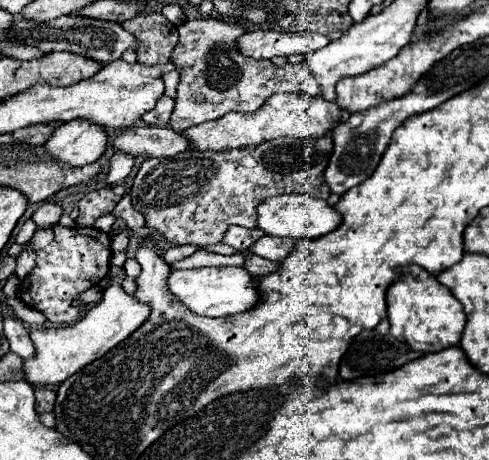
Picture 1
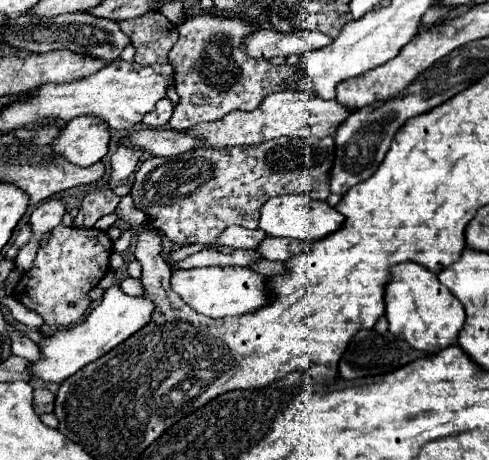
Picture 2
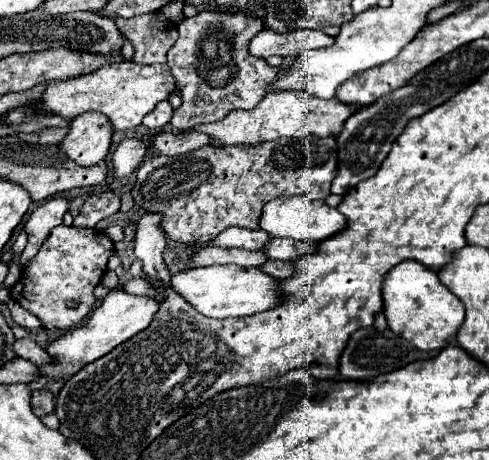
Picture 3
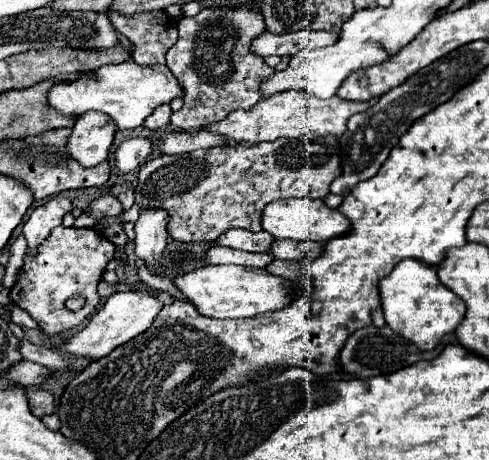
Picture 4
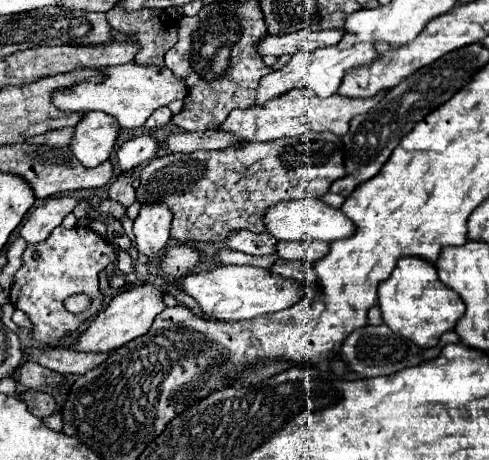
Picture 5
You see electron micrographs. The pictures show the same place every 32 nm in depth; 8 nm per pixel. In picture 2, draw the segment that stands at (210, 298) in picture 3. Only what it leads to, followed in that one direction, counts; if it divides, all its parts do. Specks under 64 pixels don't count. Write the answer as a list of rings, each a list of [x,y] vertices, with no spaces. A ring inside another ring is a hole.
[[[224,266],[224,268],[192,268],[192,270],[174,270],[170,278],[172,290],[198,314],[210,318],[226,318],[240,316],[262,308],[268,302],[268,292],[264,288],[266,276],[256,274],[248,268]]]

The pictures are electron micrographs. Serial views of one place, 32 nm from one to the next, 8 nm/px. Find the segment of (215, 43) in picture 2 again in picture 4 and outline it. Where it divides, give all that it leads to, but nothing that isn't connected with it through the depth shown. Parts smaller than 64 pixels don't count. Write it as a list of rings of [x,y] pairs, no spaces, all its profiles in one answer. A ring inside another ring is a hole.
[[[216,6],[216,8],[204,8],[194,18],[182,18],[178,22],[180,38],[174,44],[172,50],[166,52],[166,66],[172,70],[176,80],[180,82],[180,88],[184,92],[182,100],[184,106],[172,114],[172,126],[178,130],[198,130],[206,124],[224,120],[226,114],[230,114],[236,108],[250,110],[260,100],[260,86],[264,80],[274,76],[274,68],[270,68],[264,58],[250,52],[250,42],[264,32],[264,20],[262,14],[252,12],[250,8],[228,8],[228,6]]]

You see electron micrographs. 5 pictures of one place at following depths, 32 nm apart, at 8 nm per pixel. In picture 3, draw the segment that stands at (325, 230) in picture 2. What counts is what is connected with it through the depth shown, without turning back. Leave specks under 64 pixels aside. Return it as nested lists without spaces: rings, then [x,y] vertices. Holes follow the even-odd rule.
[[[306,196],[274,198],[264,206],[262,216],[260,216],[260,228],[266,230],[270,236],[294,238],[294,240],[304,240],[304,242],[320,242],[340,232],[344,226],[346,226],[346,218],[336,208],[330,208],[322,200],[308,200]]]

